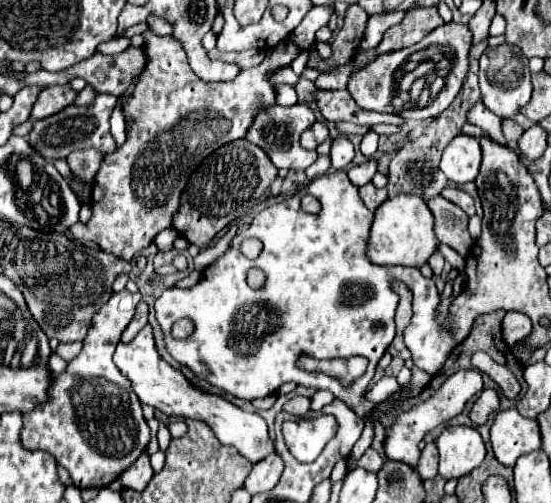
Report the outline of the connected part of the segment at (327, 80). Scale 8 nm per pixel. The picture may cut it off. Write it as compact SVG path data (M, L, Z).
M353 61L329 72L321 73L315 80L315 87L322 90L346 89L353 68Z

